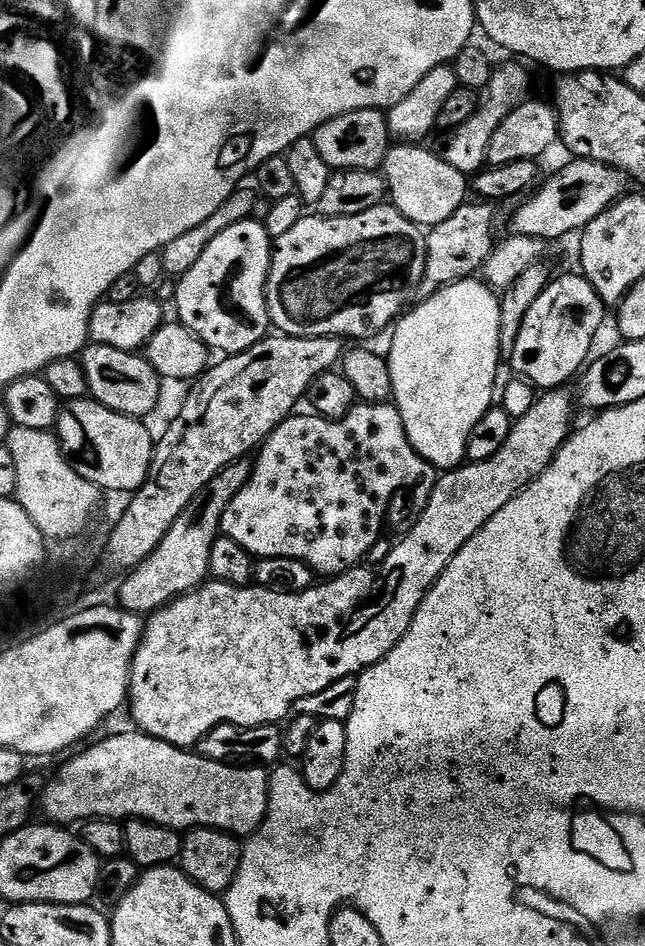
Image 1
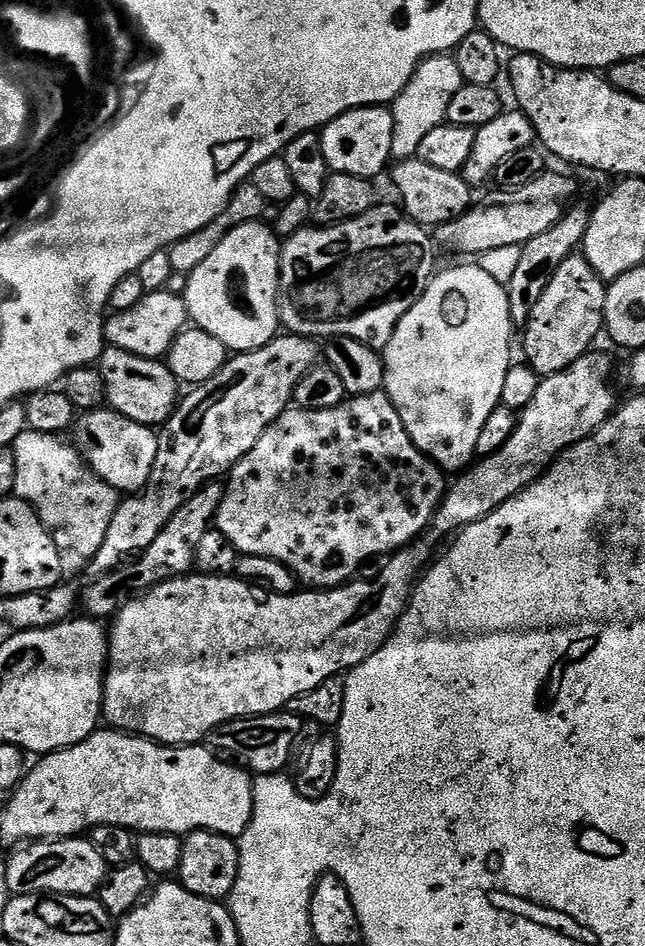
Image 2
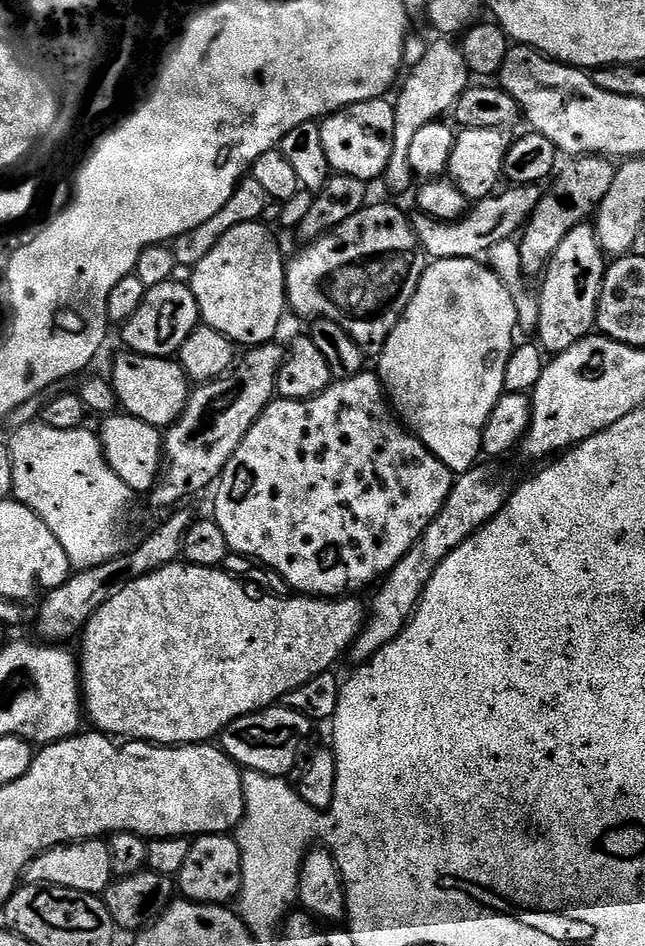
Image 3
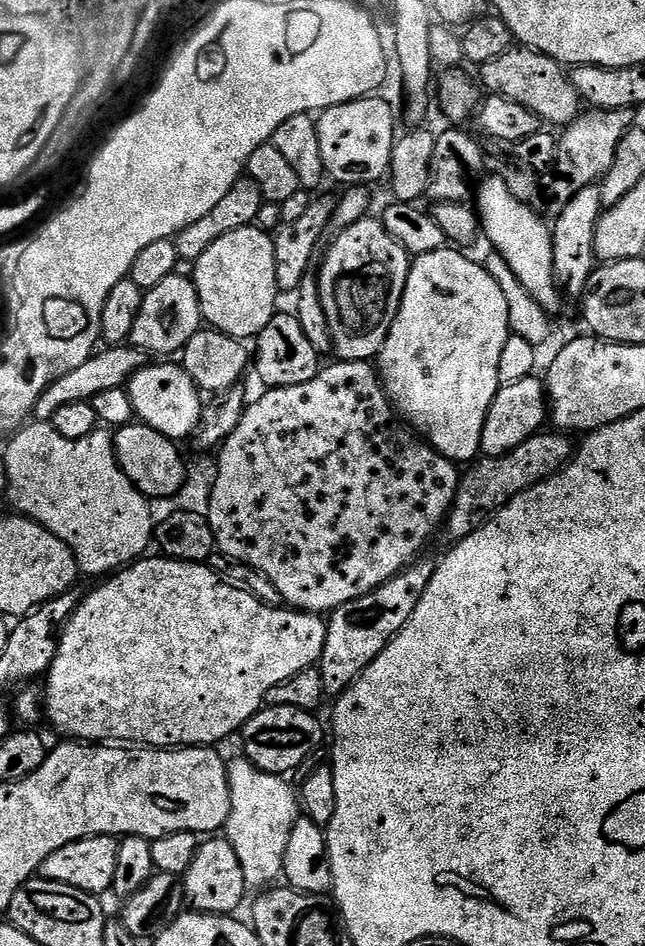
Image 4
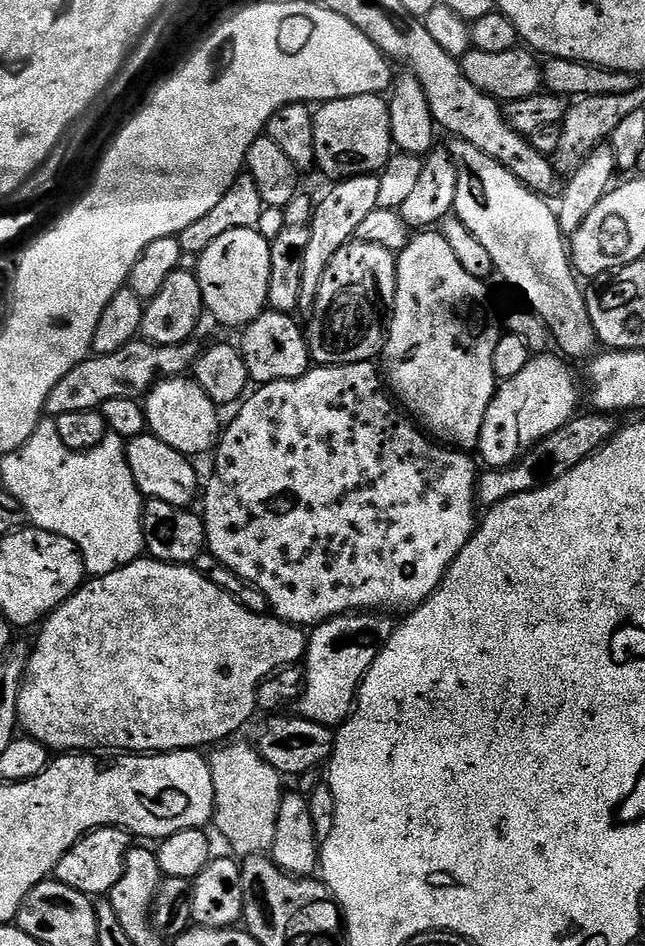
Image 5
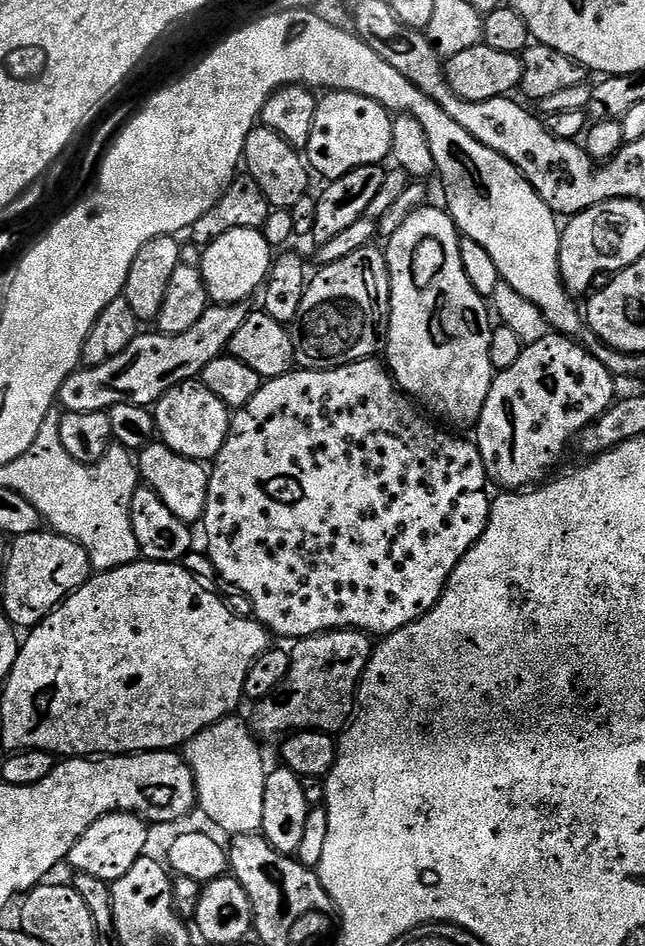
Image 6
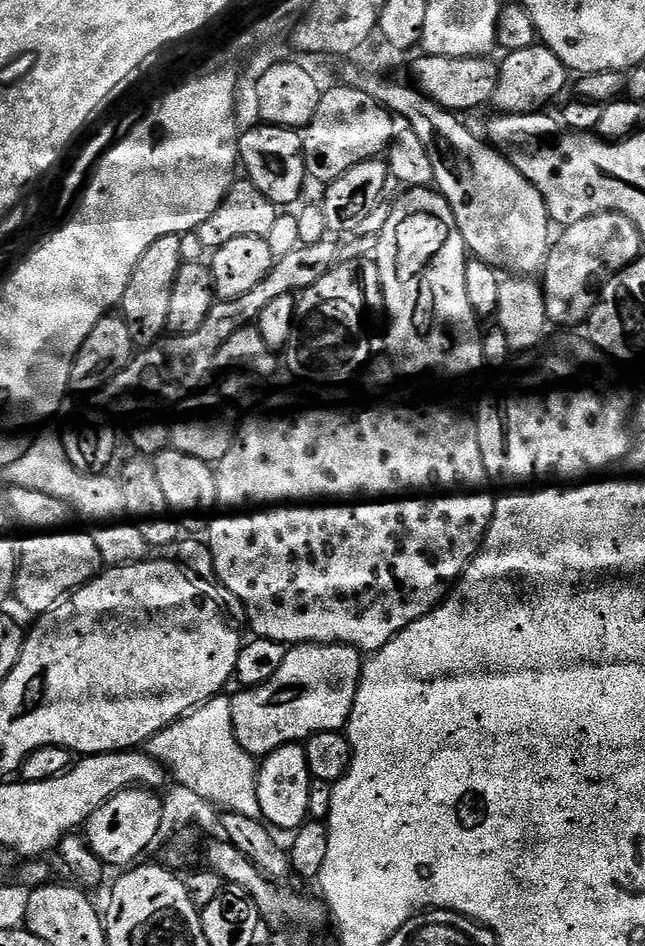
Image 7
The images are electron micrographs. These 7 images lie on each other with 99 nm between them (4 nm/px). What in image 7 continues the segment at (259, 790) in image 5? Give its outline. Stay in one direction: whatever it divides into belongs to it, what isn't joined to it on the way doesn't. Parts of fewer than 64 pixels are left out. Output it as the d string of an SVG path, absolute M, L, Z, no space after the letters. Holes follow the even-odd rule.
M227 695L207 700L196 711L159 732L148 741L146 752L157 763L164 765L177 785L194 790L217 809L257 821L261 819L256 789L258 764L254 757L242 750L242 746L238 746L232 721L232 701Z

